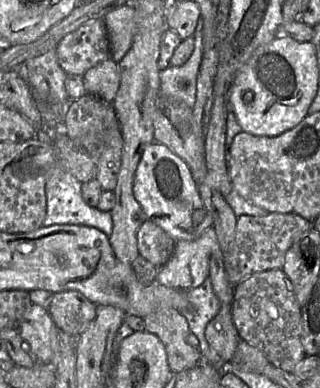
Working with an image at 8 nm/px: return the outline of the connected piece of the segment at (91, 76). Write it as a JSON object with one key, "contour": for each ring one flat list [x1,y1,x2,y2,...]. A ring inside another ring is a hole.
{"contour":[[109,58,88,69,82,77,87,93,110,103,114,101,121,83,118,63]]}

